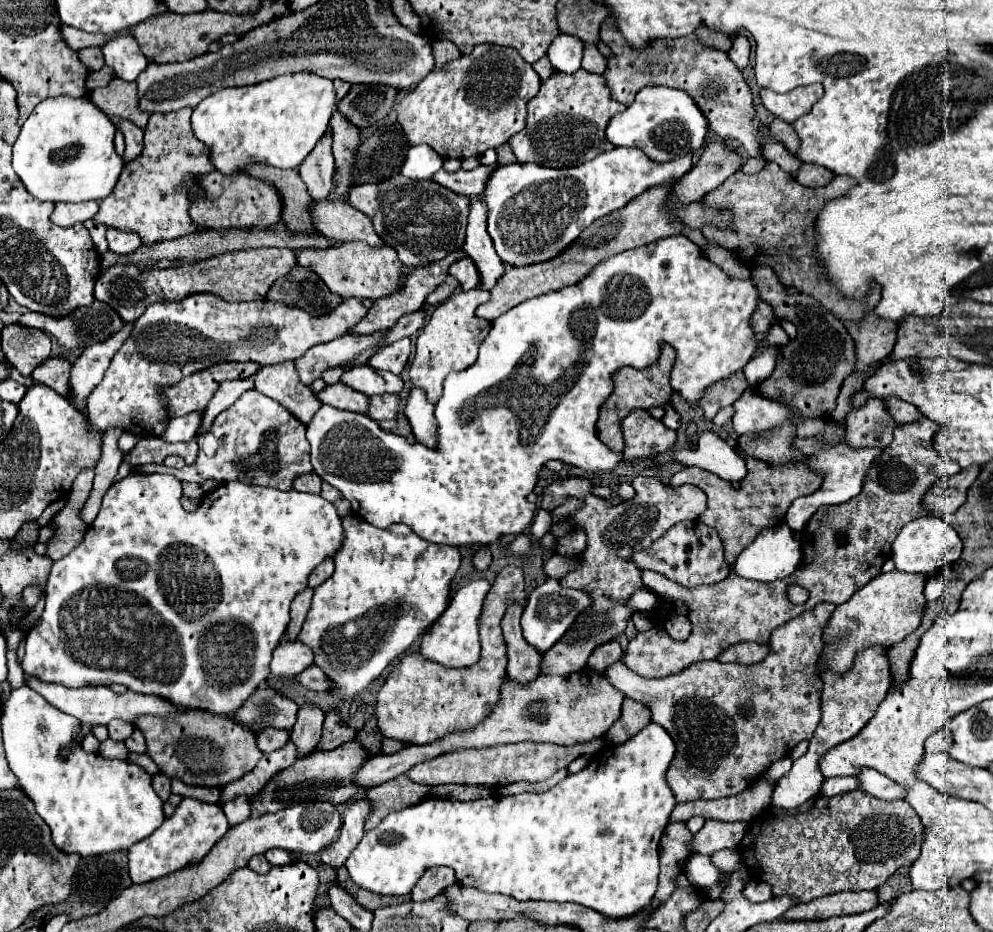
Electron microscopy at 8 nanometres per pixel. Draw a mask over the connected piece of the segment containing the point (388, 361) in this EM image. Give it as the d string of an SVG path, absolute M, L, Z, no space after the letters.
M406 337L406 339L400 339L400 341L394 341L382 349L378 349L372 357L370 357L370 367L374 369L382 369L382 371L390 371L394 375L400 375L408 363L408 357L412 353L412 341Z

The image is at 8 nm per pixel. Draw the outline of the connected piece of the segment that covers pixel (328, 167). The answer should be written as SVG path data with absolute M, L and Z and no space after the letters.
M326 133L320 143L310 151L310 155L298 167L302 181L308 187L312 199L322 201L330 197L332 175L334 175L334 155L332 155L332 133Z

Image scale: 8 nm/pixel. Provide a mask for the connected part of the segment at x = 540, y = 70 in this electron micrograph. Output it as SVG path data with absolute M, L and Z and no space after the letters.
M542 57L542 59L538 59L534 65L532 65L534 69L536 69L536 73L540 75L540 79L544 81L546 77L550 77L552 75L552 65L550 65L550 61L548 61L548 57Z

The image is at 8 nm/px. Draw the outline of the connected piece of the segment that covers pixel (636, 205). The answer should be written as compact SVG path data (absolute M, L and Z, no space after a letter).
M670 185L654 187L652 191L646 191L640 197L636 197L634 201L630 201L626 207L594 221L590 227L586 227L582 231L582 235L570 247L566 247L554 259L548 259L548 261L536 263L536 265L508 267L504 271L504 275L500 277L500 281L492 287L490 301L480 305L476 309L476 315L484 317L488 321L494 321L496 317L500 317L502 313L506 313L508 309L512 309L514 305L518 305L526 299L532 299L532 297L548 293L548 291L562 289L566 285L574 285L580 279L584 279L602 259L608 259L616 253L622 253L622 251L628 251L628 249L634 249L634 247L640 247L640 245L648 245L656 239L680 233L680 229L678 229L680 223L686 223L692 229L700 229L706 223L714 223L718 227L730 225L728 211L710 211L710 209L704 209L702 203L692 203L692 205L684 207L682 211L680 209L666 211L664 203L666 203L668 191L670 191Z

